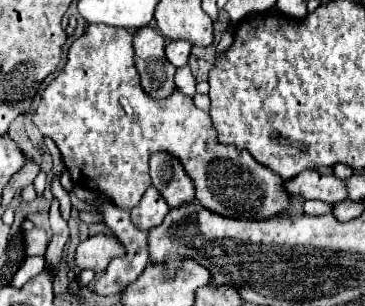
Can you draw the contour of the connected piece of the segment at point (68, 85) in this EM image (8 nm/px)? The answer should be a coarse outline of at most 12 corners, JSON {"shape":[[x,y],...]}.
{"shape":[[87,25],[33,121],[75,185],[131,211],[149,157],[203,207],[285,215],[283,179],[205,111],[139,85],[133,33]]}

